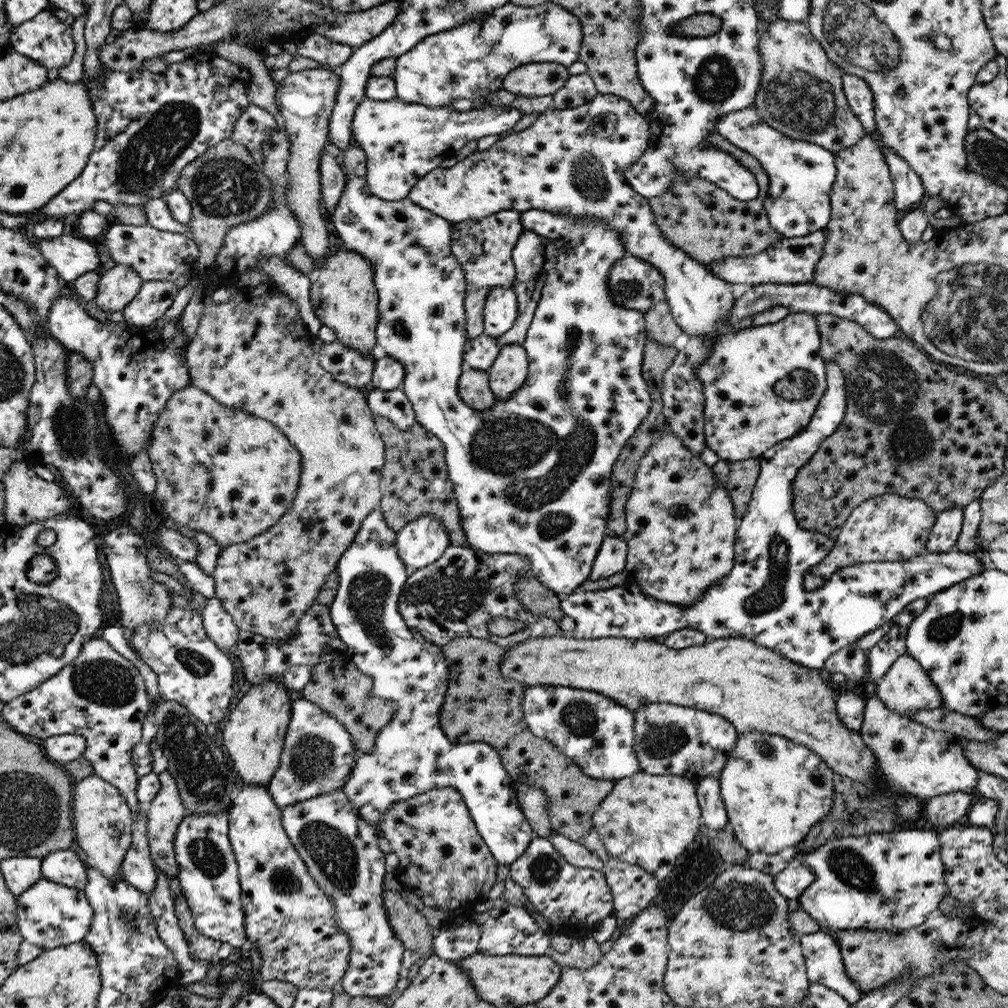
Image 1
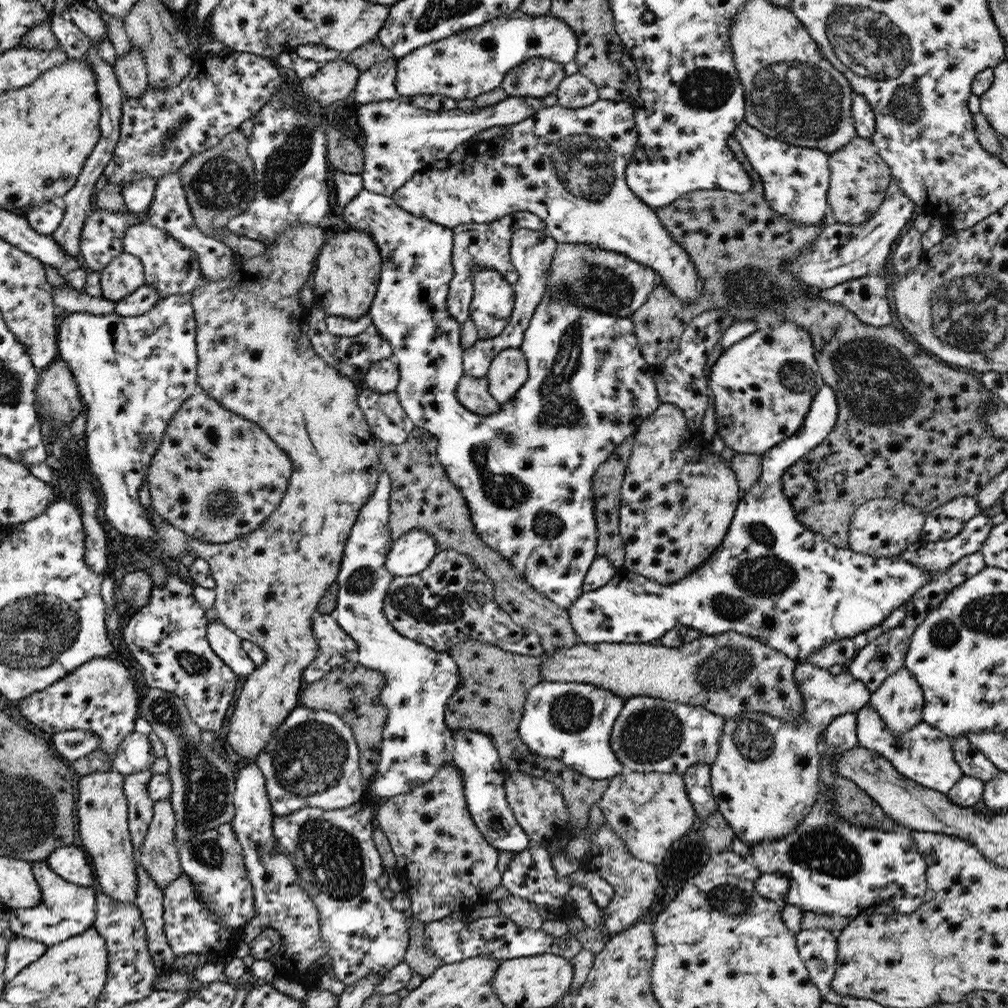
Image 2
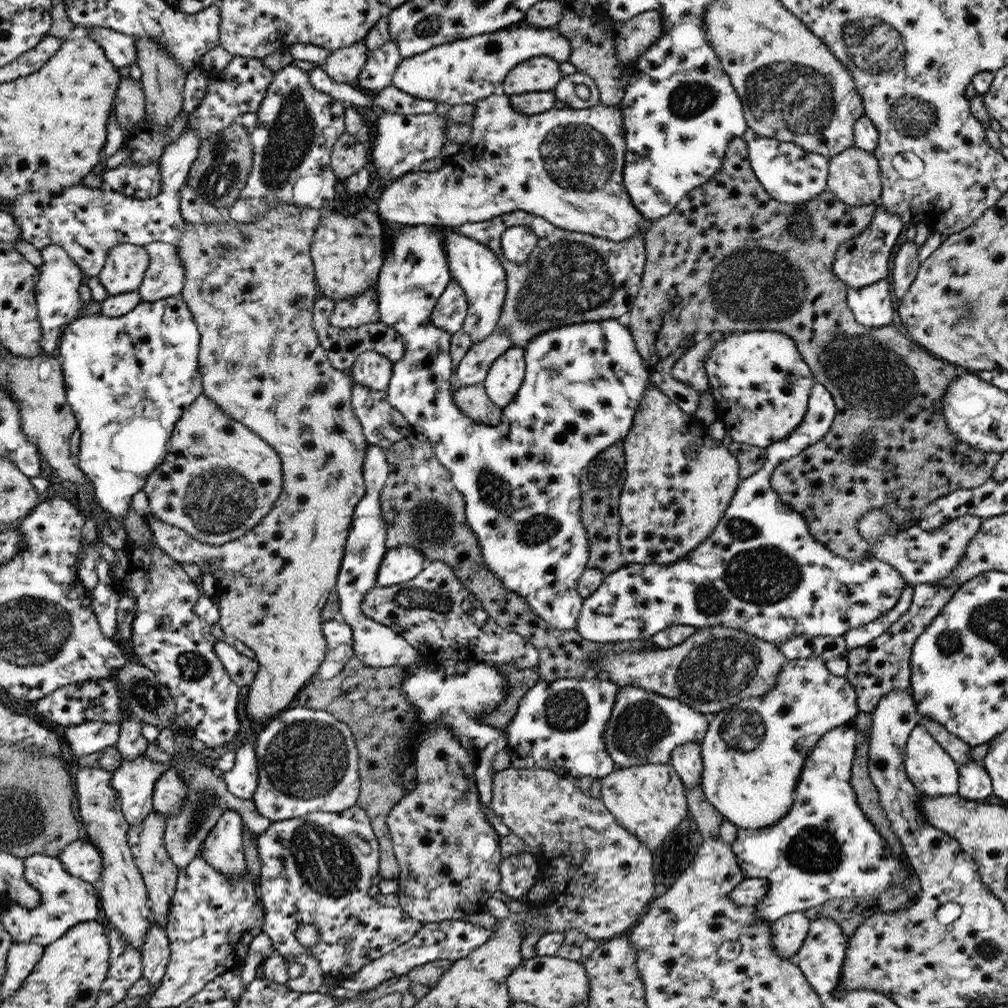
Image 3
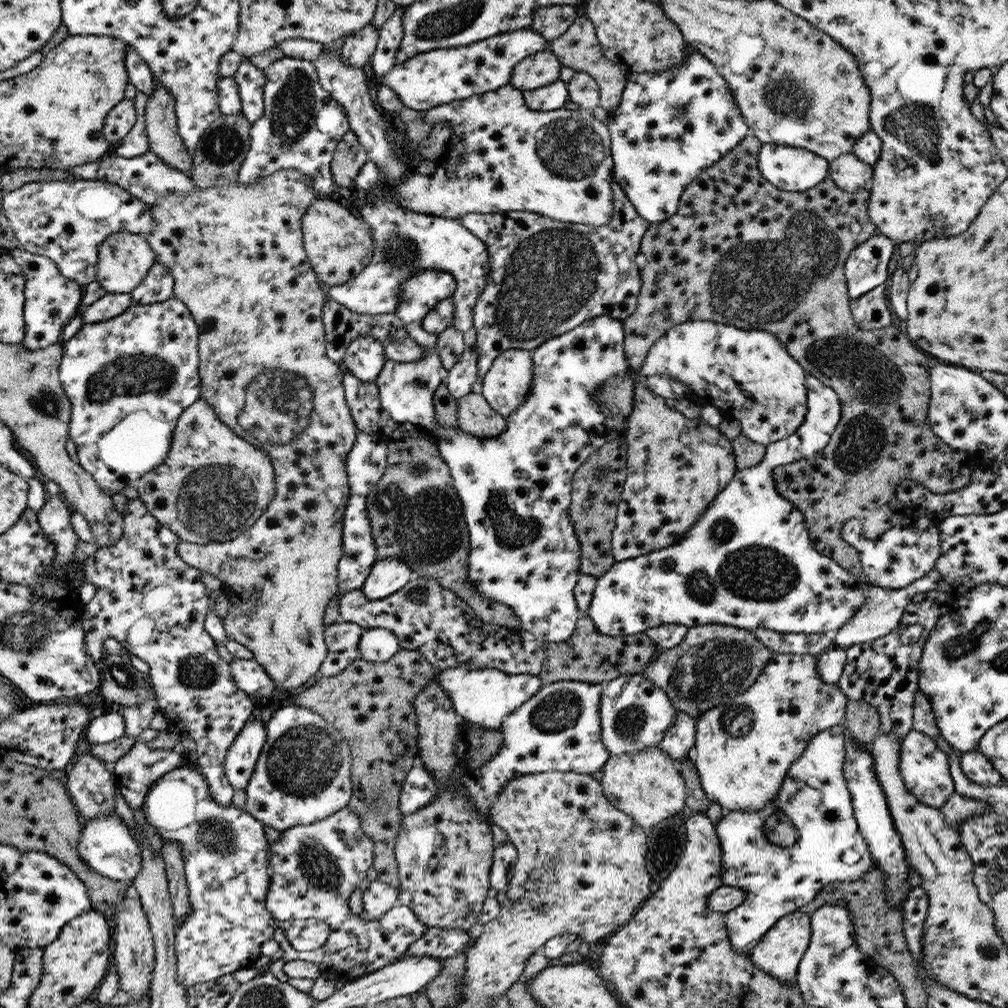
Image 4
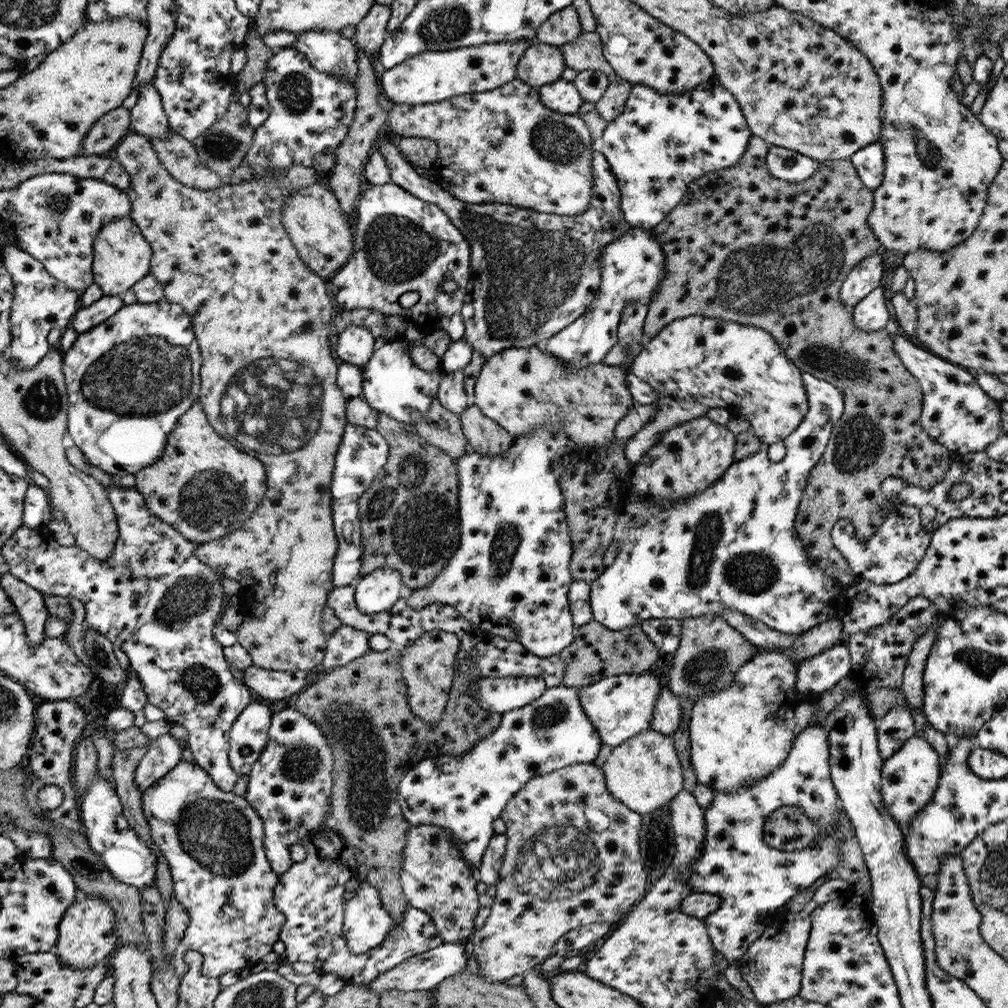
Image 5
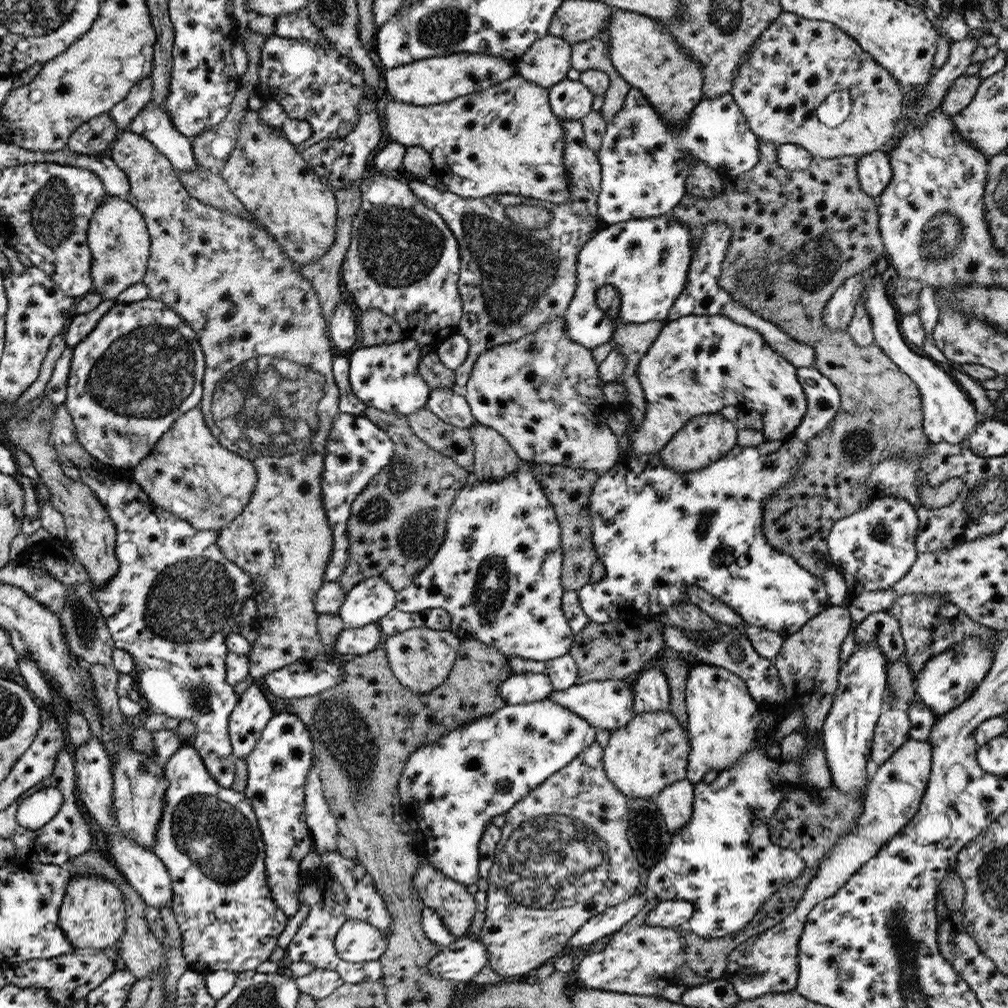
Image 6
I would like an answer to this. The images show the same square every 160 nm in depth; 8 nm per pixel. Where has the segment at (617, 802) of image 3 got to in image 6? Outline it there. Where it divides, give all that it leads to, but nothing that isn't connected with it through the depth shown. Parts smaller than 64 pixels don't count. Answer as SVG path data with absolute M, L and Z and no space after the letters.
M670 710L635 714L626 726L610 733L610 738L601 758L604 772L625 797L654 798L673 782L686 779L689 733Z

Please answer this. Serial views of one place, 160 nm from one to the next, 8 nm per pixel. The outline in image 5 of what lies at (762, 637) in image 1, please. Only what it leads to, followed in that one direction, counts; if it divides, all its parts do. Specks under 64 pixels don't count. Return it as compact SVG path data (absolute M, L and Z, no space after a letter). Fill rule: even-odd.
M802 373L802 381L804 381L804 388L806 389L807 400L809 410L804 415L802 422L796 427L794 432L791 432L786 438L782 439L786 448L785 457L778 461L772 462L768 459L768 447L769 444L762 443L760 450L742 460L735 460L728 468L728 471L716 481L711 484L706 490L695 494L692 500L688 502L680 502L680 504L674 504L672 508L672 502L666 502L667 498L659 497L659 500L641 500L639 496L635 496L631 492L630 486L626 483L623 485L623 492L621 501L619 502L619 508L617 509L617 523L614 529L613 540L619 542L620 550L616 560L613 560L612 564L605 567L603 573L594 581L590 582L590 606L593 614L593 619L601 622L604 626L610 630L622 630L629 626L637 626L641 624L643 620L648 619L664 619L674 618L678 620L692 619L692 617L698 617L702 615L720 616L720 613L724 611L724 608L728 610L736 610L750 618L762 621L764 624L779 630L784 634L801 634L807 630L812 630L815 626L830 620L833 615L841 614L843 606L843 595L841 593L841 583L834 577L828 576L816 563L815 560L809 559L806 554L803 542L796 536L797 510L799 502L801 501L802 491L805 487L806 481L810 474L810 470L816 466L815 464L820 460L822 453L825 451L826 445L831 437L834 425L841 419L845 408L843 394L830 382L821 380L819 377L813 376L811 373ZM640 520L646 520L644 528L640 526ZM688 528L688 532L686 532Z

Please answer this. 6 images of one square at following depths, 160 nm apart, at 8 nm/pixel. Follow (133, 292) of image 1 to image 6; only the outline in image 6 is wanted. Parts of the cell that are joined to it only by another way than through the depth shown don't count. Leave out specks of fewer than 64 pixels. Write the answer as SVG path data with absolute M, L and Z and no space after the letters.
M108 195L89 224L91 275L93 290L103 300L115 300L134 284L140 283L147 272L151 256L151 235L144 215L124 196Z

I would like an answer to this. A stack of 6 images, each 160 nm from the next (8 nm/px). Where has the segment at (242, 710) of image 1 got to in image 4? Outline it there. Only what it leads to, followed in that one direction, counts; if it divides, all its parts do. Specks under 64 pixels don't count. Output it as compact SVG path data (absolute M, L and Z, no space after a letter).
M280 170L254 184L233 184L229 188L198 188L191 194L183 192L169 193L158 204L152 204L155 226L147 236L148 244L155 251L157 260L165 264L174 277L174 297L187 304L191 309L194 321L200 328L200 340L198 340L198 352L200 352L200 399L212 405L216 416L224 421L232 430L244 437L248 442L266 451L275 465L275 483L277 486L273 502L267 510L260 515L259 520L249 528L248 531L236 539L228 542L212 542L208 544L196 544L190 541L180 540L179 555L194 568L204 570L221 580L230 594L230 606L228 615L222 619L228 639L243 644L253 652L253 658L264 667L268 676L274 681L277 690L292 690L302 686L308 678L312 678L318 668L322 667L326 654L325 632L322 632L322 618L327 612L326 606L339 594L339 562L343 558L343 519L349 500L351 486L348 483L347 459L349 452L357 442L358 425L351 413L350 406L346 406L346 388L342 386L342 372L336 362L327 357L326 329L323 323L323 308L326 302L326 294L322 292L316 271L312 274L311 261L304 248L303 225L301 220L307 214L311 204L316 199L315 189L312 188L311 180L297 170Z

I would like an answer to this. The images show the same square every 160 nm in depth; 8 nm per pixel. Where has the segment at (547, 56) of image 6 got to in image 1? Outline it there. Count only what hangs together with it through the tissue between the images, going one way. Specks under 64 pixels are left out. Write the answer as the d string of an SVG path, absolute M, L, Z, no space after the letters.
M528 63L511 70L503 89L523 97L553 95L569 79L569 70L558 63Z

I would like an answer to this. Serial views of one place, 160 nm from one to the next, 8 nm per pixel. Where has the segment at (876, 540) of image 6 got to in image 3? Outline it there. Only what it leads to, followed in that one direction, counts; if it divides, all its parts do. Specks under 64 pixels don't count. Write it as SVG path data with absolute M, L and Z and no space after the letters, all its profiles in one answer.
M966 515L945 522L938 530L922 530L917 524L912 524L910 527L906 526L896 533L887 534L882 540L870 544L868 557L891 564L908 585L939 581L950 575L966 554L968 544L979 532L982 521L982 517Z

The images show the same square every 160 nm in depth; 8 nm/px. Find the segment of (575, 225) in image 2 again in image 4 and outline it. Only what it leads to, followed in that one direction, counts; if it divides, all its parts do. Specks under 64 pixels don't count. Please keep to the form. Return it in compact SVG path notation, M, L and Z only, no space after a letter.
M510 83L502 88L485 92L484 94L469 96L464 100L455 100L448 104L435 106L430 110L422 111L424 120L434 126L436 123L442 125L448 123L451 128L449 146L447 154L443 157L441 166L434 171L433 175L410 175L404 180L392 183L390 186L391 200L397 200L402 208L409 208L418 214L429 214L430 216L439 216L440 218L458 219L465 214L478 212L480 214L488 214L490 212L506 212L506 211L524 211L533 212L558 222L572 222L574 224L589 224L590 226L602 226L611 221L615 210L615 196L612 190L614 159L611 151L611 140L608 132L607 123L597 119L591 110L580 108L578 111L566 109L566 107L550 112L540 112L528 108L524 102L523 91L514 88Z

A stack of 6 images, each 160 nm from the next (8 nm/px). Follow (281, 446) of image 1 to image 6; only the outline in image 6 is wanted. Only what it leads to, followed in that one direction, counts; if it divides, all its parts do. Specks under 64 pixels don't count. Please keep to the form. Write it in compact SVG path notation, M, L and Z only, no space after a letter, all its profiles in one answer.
M197 407L171 428L164 440L159 440L155 448L139 466L134 467L130 479L142 486L143 491L161 509L175 513L183 521L188 521L196 530L222 530L243 514L244 507L251 502L251 496L257 487L259 474L255 465L247 457L240 456L227 449L215 436L213 428L206 423L206 415Z

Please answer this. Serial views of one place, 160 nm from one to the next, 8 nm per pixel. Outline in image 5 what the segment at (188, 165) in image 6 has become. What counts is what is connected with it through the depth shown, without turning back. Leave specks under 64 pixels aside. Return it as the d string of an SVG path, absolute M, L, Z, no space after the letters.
M148 83L138 94L137 103L129 110L132 132L146 138L166 140L170 128L160 93Z

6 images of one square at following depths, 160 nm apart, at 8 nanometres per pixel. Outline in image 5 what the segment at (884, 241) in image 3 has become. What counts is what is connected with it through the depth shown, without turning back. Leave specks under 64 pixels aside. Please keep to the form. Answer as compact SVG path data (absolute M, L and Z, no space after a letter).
M882 249L860 261L844 279L840 298L848 310L852 310L869 292L882 282L886 252Z

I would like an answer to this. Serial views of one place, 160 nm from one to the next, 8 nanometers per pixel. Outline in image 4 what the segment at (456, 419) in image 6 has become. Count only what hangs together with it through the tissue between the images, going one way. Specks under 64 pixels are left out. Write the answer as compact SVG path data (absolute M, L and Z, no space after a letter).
M468 347L462 354L458 363L447 372L445 384L450 396L457 400L471 393L472 385L478 379L478 350Z

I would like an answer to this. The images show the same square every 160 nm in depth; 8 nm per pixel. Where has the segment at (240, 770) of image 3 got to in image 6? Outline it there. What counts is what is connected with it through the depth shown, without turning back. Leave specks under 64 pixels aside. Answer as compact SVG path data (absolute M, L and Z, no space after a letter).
M254 681L231 712L231 739L237 759L251 754L272 718L274 710Z

